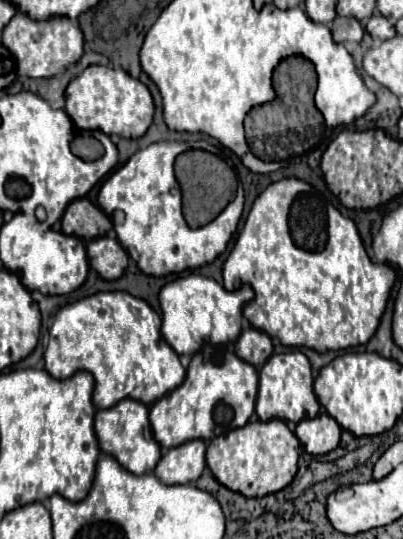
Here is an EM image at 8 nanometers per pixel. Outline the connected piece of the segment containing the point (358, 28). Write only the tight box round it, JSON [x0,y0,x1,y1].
[331,16,363,42]

